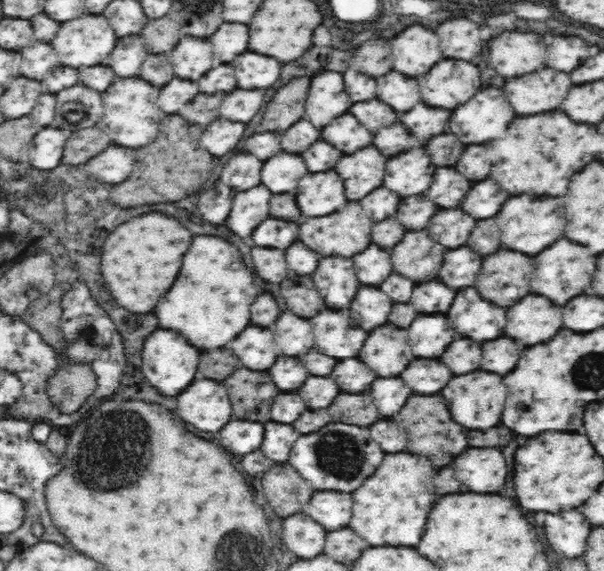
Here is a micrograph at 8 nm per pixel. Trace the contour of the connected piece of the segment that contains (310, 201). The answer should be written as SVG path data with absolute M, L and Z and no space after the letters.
M336 171L310 173L300 179L296 201L306 217L324 217L346 205L342 179Z

